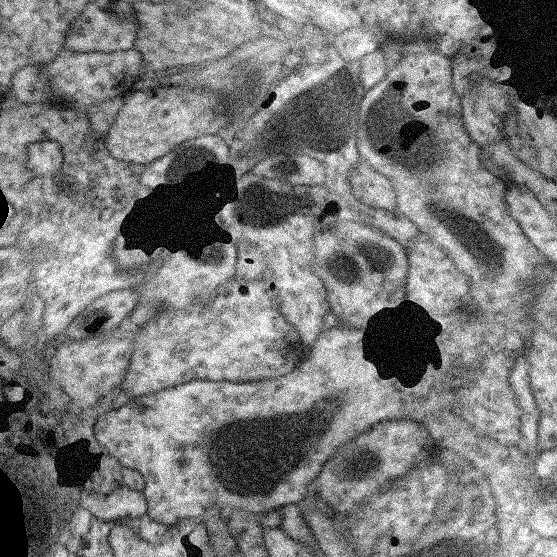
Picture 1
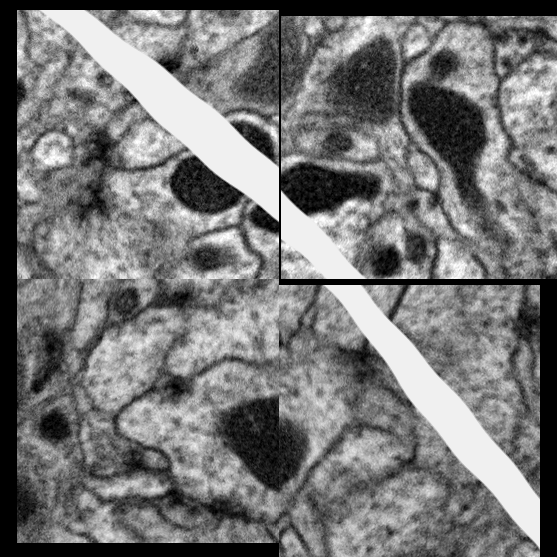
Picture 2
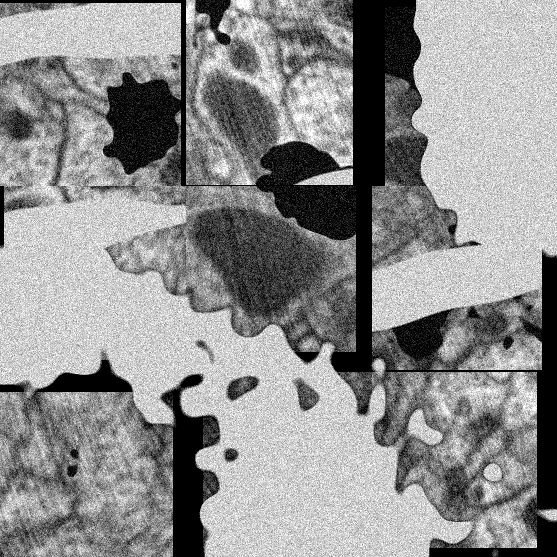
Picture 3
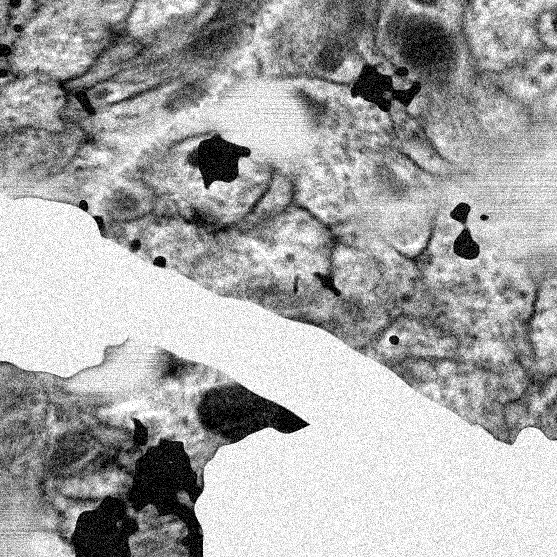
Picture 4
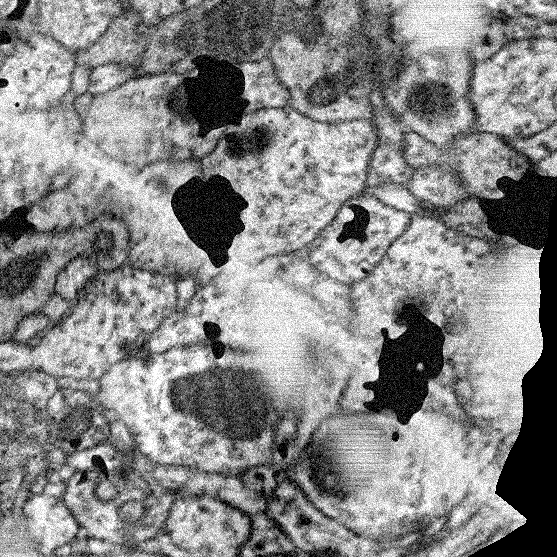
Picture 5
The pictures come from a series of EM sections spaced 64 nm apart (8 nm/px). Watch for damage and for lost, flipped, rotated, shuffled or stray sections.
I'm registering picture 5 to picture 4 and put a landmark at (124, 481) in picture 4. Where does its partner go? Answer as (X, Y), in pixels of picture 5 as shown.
(115, 455)

